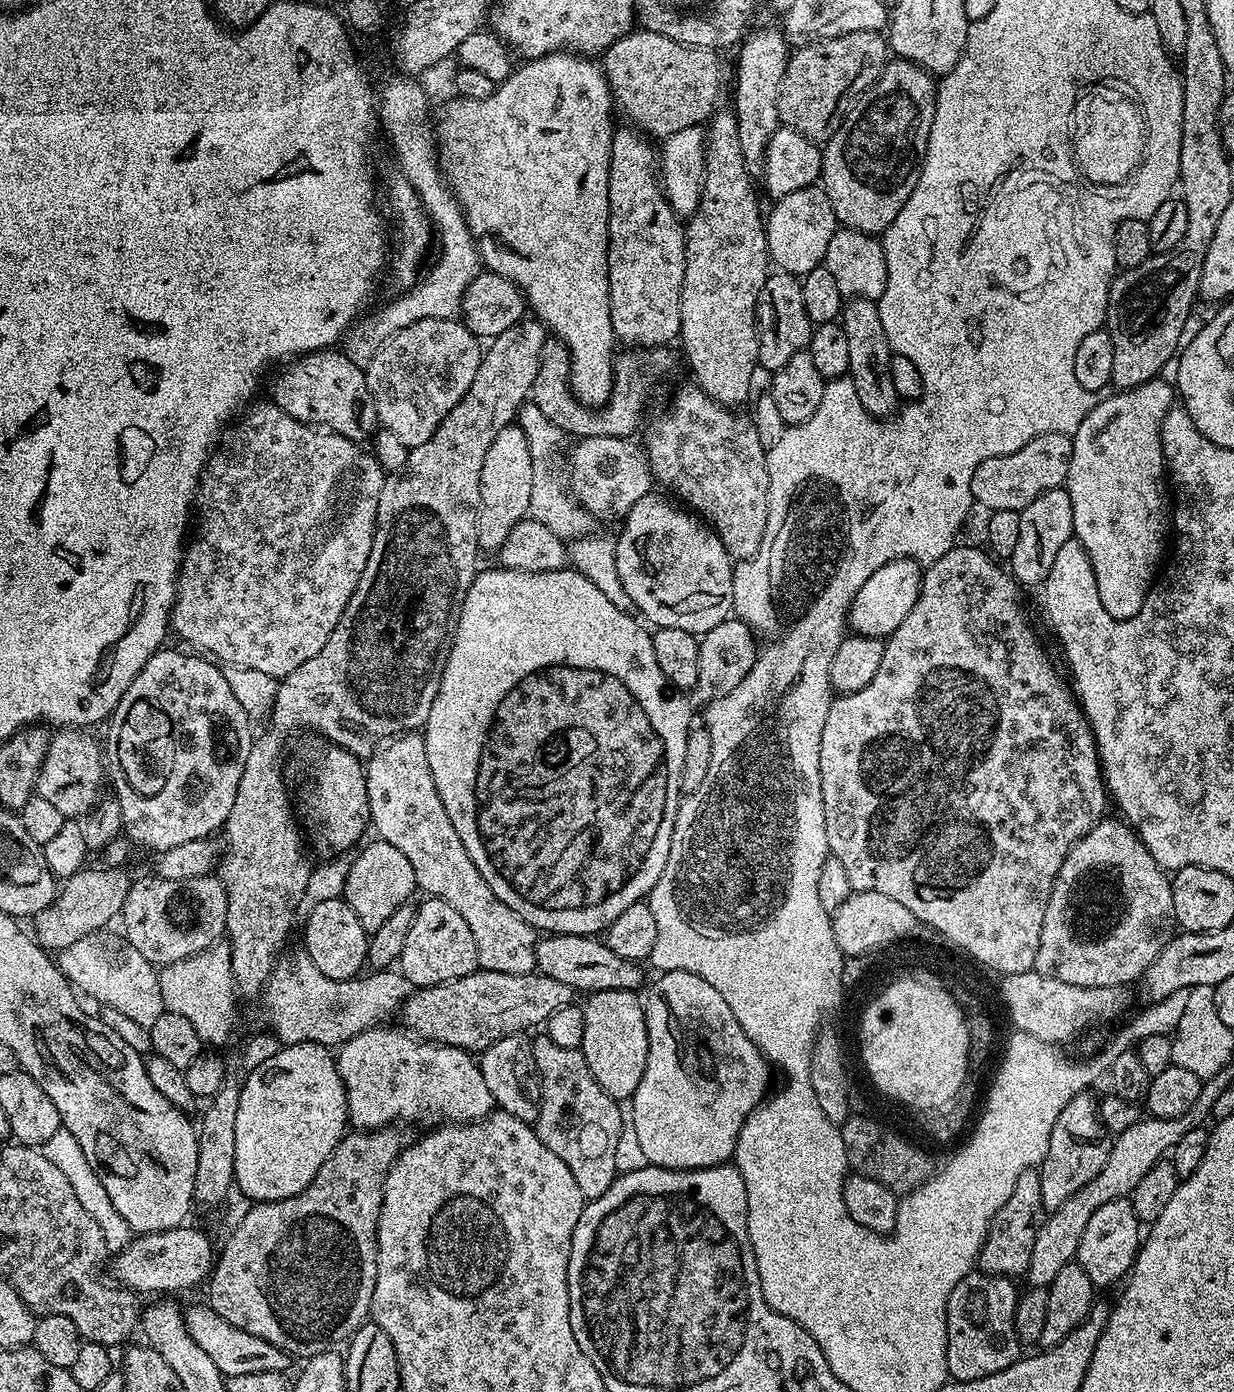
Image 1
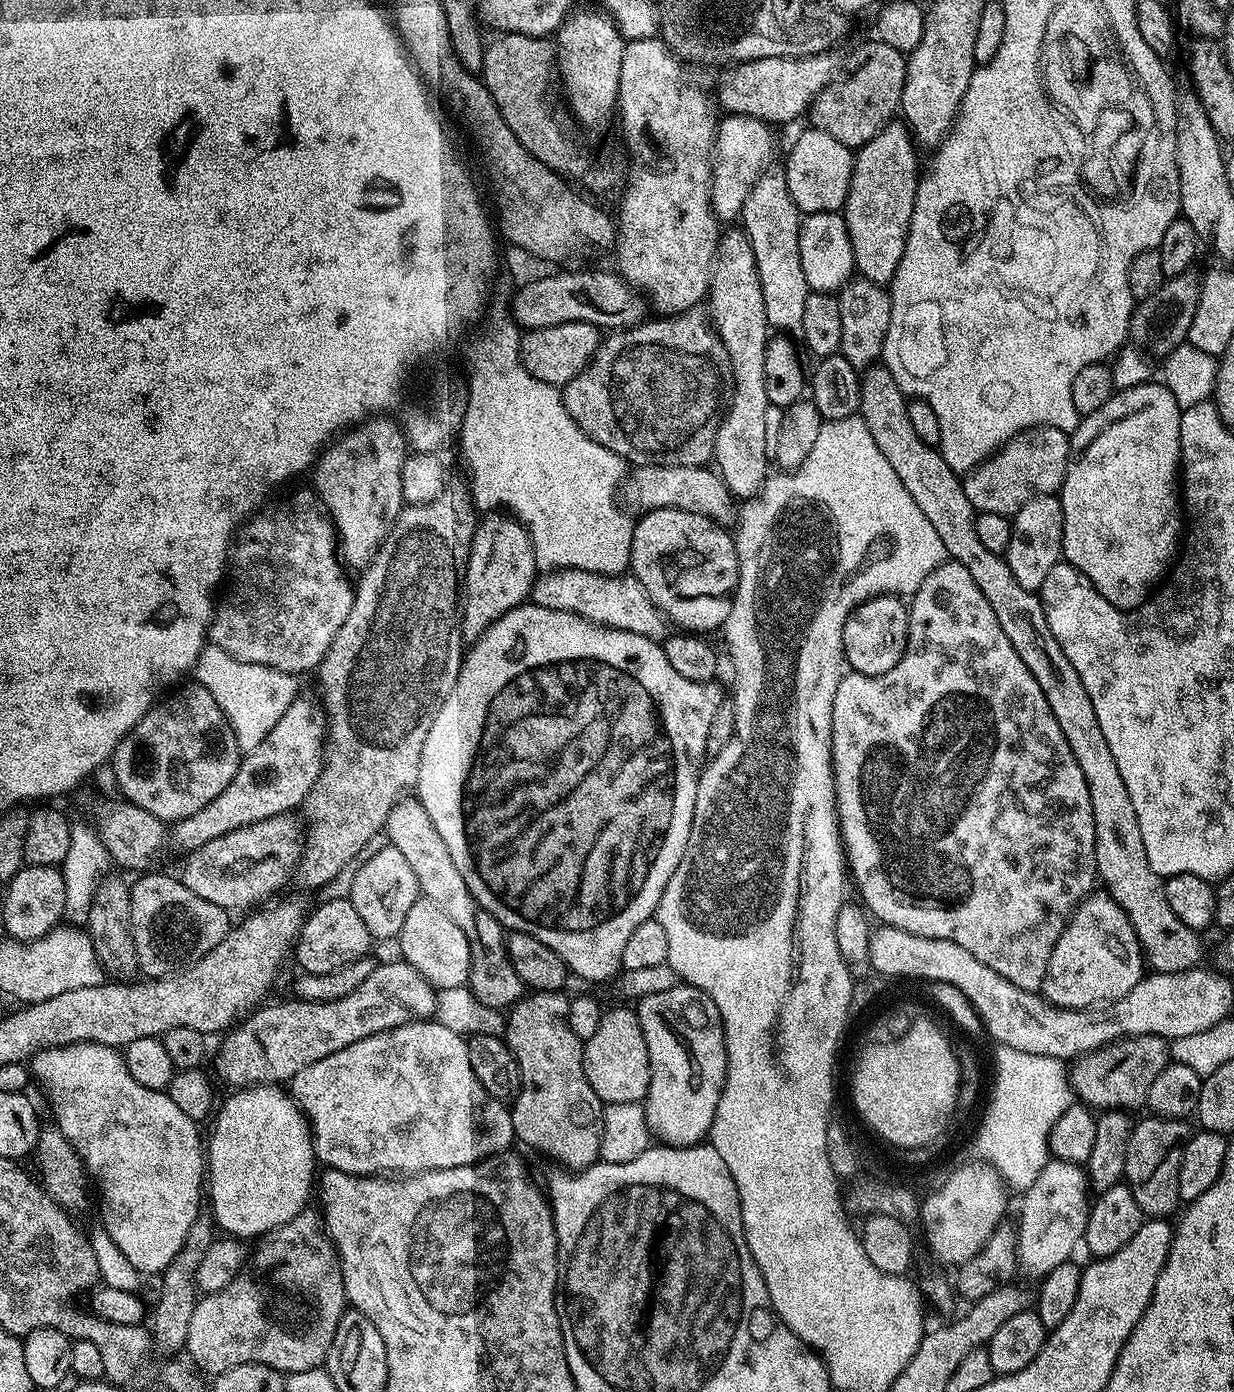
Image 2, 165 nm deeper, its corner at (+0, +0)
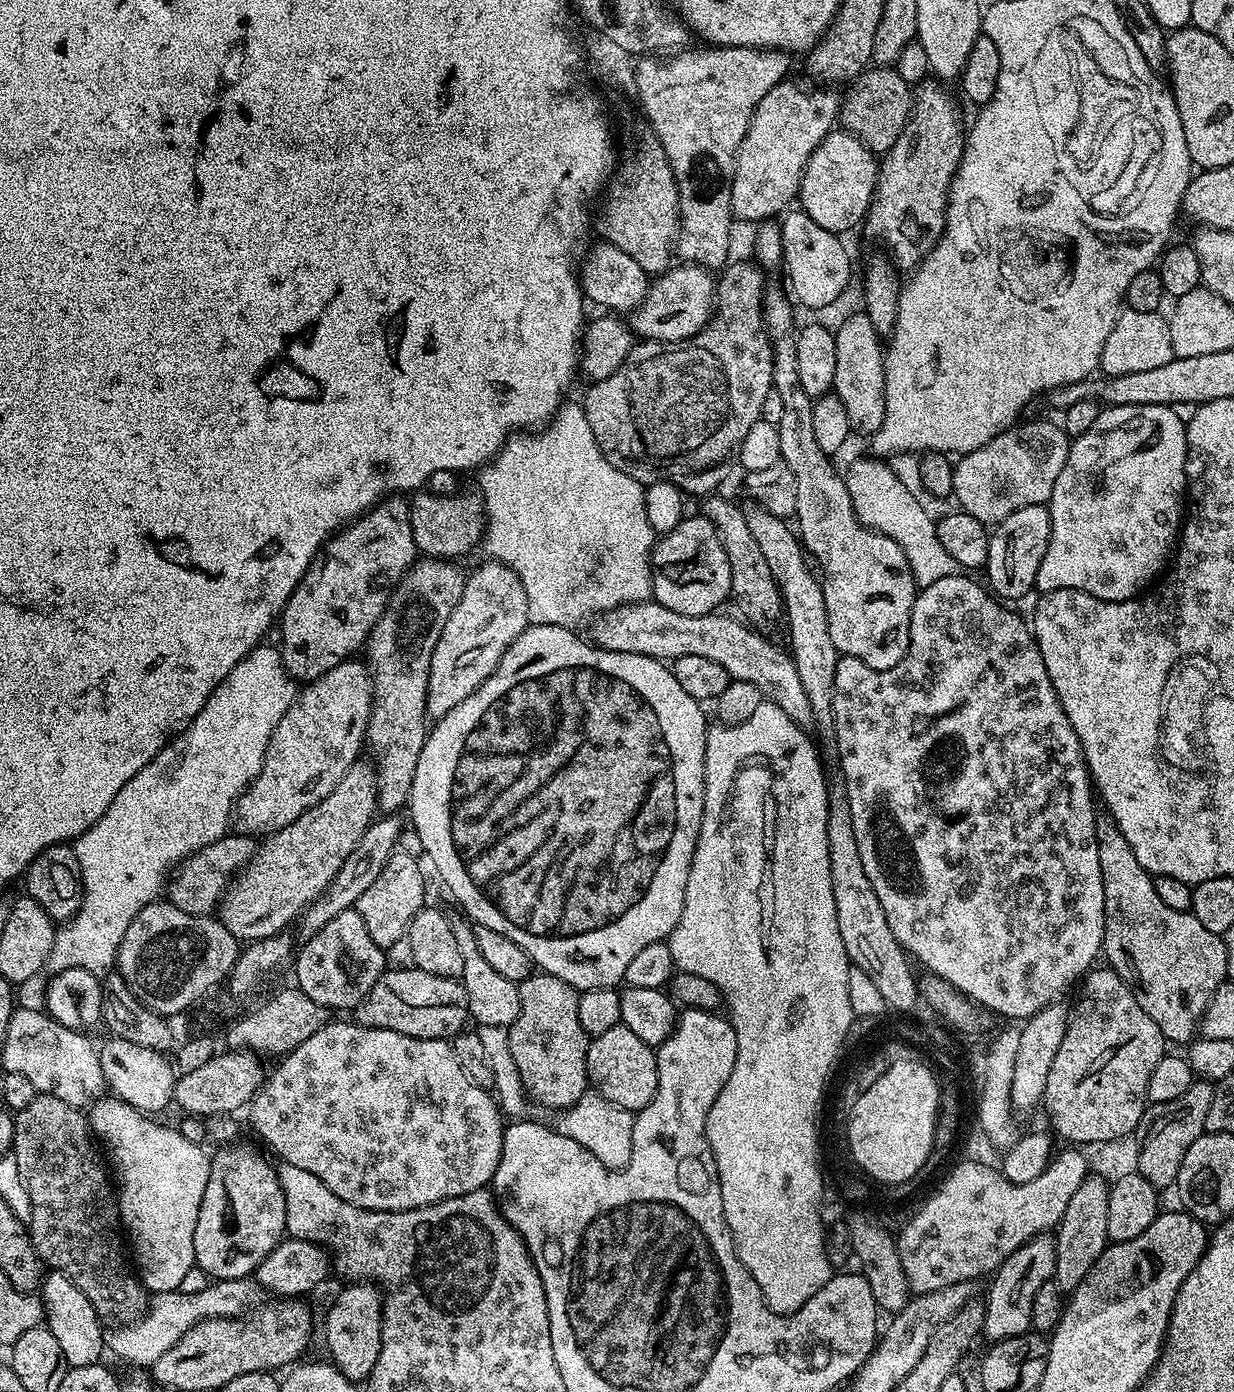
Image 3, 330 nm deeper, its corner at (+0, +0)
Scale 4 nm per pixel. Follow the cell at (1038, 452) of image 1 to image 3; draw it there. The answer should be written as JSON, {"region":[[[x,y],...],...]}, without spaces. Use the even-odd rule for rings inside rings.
{"region":[[[1032,420],[1029,424],[1020,422],[1006,428],[978,450],[965,452],[955,461],[954,500],[960,503],[957,505],[963,511],[986,526],[1002,523],[1010,518],[1010,514],[1014,514],[1014,510],[1022,510],[1022,506],[1047,505],[1048,499],[1054,494],[1054,482],[1058,482],[1058,474],[1062,474],[1062,466],[1066,466],[1069,443],[1070,438],[1063,427],[1059,423],[1051,424],[1048,420]]]}

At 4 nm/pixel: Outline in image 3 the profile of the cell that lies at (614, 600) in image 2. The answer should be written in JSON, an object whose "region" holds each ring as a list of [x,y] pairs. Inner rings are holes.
{"region":[[[655,602],[623,604],[620,608],[612,608],[595,617],[591,625],[591,639],[598,648],[642,654],[665,662],[686,658],[686,654],[710,658],[718,662],[718,666],[722,666],[731,679],[754,682],[754,686],[758,686],[765,697],[782,709],[795,724],[811,725],[810,698],[806,696],[806,689],[798,679],[798,670],[791,655],[783,647],[780,649],[766,637],[759,636],[756,633],[759,631],[743,619],[740,621],[732,616],[720,615],[719,611],[697,616],[678,614],[678,610],[670,610]]]}

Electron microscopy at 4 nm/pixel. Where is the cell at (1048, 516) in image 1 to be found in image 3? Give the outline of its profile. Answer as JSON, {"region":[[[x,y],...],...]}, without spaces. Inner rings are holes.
{"region":[[[1042,504],[1022,506],[1022,510],[1014,510],[1010,518],[991,529],[988,538],[990,554],[986,565],[986,584],[1001,601],[1012,602],[1008,600],[1016,600],[1035,589],[1046,546],[1050,546],[1051,529],[1050,514],[1047,507]]]}

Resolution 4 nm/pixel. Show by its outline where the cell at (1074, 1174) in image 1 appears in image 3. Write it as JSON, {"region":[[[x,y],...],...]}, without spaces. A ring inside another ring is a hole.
{"region":[[[1041,1234],[1028,1240],[1010,1258],[1000,1263],[991,1277],[992,1285],[988,1288],[988,1300],[983,1301],[984,1330],[983,1335],[989,1336],[989,1341],[1014,1338],[1018,1334],[1029,1331],[1030,1310],[1034,1307],[1034,1294],[1047,1280],[1054,1277],[1054,1258],[1056,1257],[1056,1241],[1051,1235]]]}

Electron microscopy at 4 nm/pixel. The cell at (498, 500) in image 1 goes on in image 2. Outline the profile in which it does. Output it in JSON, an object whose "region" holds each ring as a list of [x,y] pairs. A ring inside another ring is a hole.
{"region":[[[490,514],[486,520],[481,519],[476,525],[476,533],[470,546],[468,565],[462,581],[462,611],[460,613],[460,630],[463,639],[468,642],[479,640],[480,636],[495,620],[502,618],[511,608],[519,608],[529,599],[533,583],[538,575],[536,551],[532,549],[532,539],[523,525],[514,518]]]}

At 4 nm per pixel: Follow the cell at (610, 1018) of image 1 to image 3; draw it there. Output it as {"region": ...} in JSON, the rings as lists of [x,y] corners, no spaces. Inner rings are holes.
{"region":[[[620,1023],[606,1034],[591,1037],[586,1054],[588,1083],[606,1102],[622,1106],[633,1114],[641,1112],[654,1098],[658,1086],[658,1066],[653,1045],[642,1042],[634,1030]]]}

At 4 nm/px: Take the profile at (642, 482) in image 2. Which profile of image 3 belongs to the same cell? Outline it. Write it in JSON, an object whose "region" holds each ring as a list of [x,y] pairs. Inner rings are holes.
{"region":[[[712,494],[712,497],[709,498],[708,501],[705,502],[704,508],[702,508],[702,514],[709,520],[711,524],[713,524],[716,529],[718,530],[718,534],[720,535],[720,541],[722,542],[722,546],[726,550],[726,558],[730,562],[730,582],[732,583],[732,596],[734,597],[734,600],[737,600],[738,603],[740,603],[740,608],[742,611],[745,612],[743,615],[747,617],[749,621],[753,625],[761,626],[760,624],[772,624],[775,622],[776,619],[781,619],[782,616],[782,601],[780,598],[780,586],[776,583],[776,579],[774,578],[774,574],[770,574],[770,566],[766,562],[766,558],[762,554],[762,549],[758,546],[758,541],[754,538],[754,534],[750,534],[750,526],[746,522],[746,518],[744,517],[745,509],[743,507],[739,508],[738,505],[735,504],[732,500],[727,500],[724,496],[714,496],[718,494]]]}

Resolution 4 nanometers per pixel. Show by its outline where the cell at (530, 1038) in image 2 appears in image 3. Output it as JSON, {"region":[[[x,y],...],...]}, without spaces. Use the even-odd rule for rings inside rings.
{"region":[[[547,974],[527,976],[518,987],[520,1013],[508,1029],[508,1045],[524,1091],[544,1108],[573,1108],[590,1088],[586,1070],[590,1037],[578,1022],[580,992]]]}

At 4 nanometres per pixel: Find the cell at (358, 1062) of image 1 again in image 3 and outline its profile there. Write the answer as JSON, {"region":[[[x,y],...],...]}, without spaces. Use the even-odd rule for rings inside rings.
{"region":[[[329,1022],[322,1026],[322,1030],[318,1030],[318,1034],[306,1038],[302,1046],[288,1053],[277,1064],[280,1065],[273,1072],[271,1069],[267,1073],[263,1086],[256,1092],[252,1103],[247,1105],[248,1120],[252,1123],[253,1130],[264,1139],[263,1147],[277,1161],[298,1166],[298,1170],[310,1170],[310,1174],[314,1174],[314,1178],[321,1180],[331,1192],[338,1194],[338,1198],[366,1210],[401,1212],[430,1206],[445,1198],[470,1194],[474,1190],[488,1188],[491,1185],[492,1175],[494,1170],[498,1170],[502,1154],[506,1120],[493,1093],[487,1088],[479,1088],[462,1070],[462,1066],[458,1066],[458,1058],[454,1058],[454,1050],[448,1040],[414,1038],[398,1034],[394,1030],[367,1028],[355,1022],[349,1024]]]}

